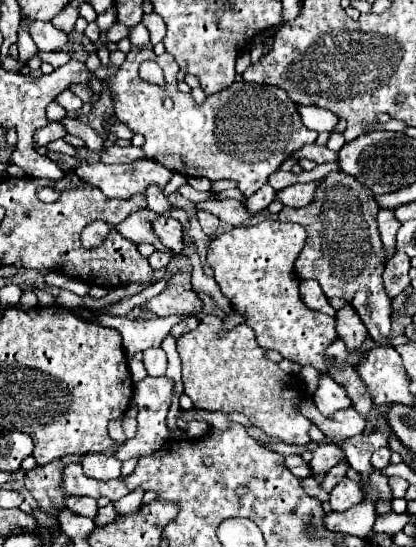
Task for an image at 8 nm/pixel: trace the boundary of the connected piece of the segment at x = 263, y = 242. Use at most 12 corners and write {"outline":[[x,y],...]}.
{"outline":[[265,219],[207,263],[259,347],[327,371],[367,419],[357,367],[325,349],[335,319],[299,297],[303,227]]}

